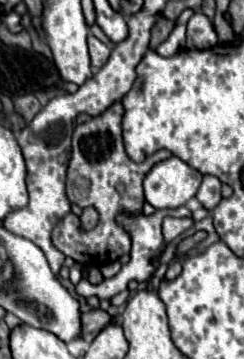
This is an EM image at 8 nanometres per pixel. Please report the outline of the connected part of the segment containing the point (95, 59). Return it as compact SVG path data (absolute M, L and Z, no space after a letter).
M88 34L88 50L90 50L90 62L94 68L100 68L106 64L108 56L110 56L110 50L106 44L102 44L96 36Z

